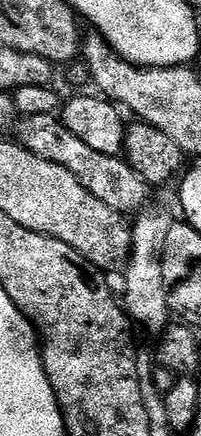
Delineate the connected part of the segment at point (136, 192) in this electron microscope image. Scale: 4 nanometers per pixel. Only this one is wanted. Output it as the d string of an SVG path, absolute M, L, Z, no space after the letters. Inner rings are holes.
M51 113L24 117L19 125L21 137L19 140L25 148L34 155L70 171L74 178L90 191L90 194L102 200L108 207L112 207L114 211L123 215L136 215L149 204L147 201L150 185L131 168L123 156L102 155L102 151L93 151L90 147L86 147L86 143L82 143L82 139L74 135L74 131L66 128Z

